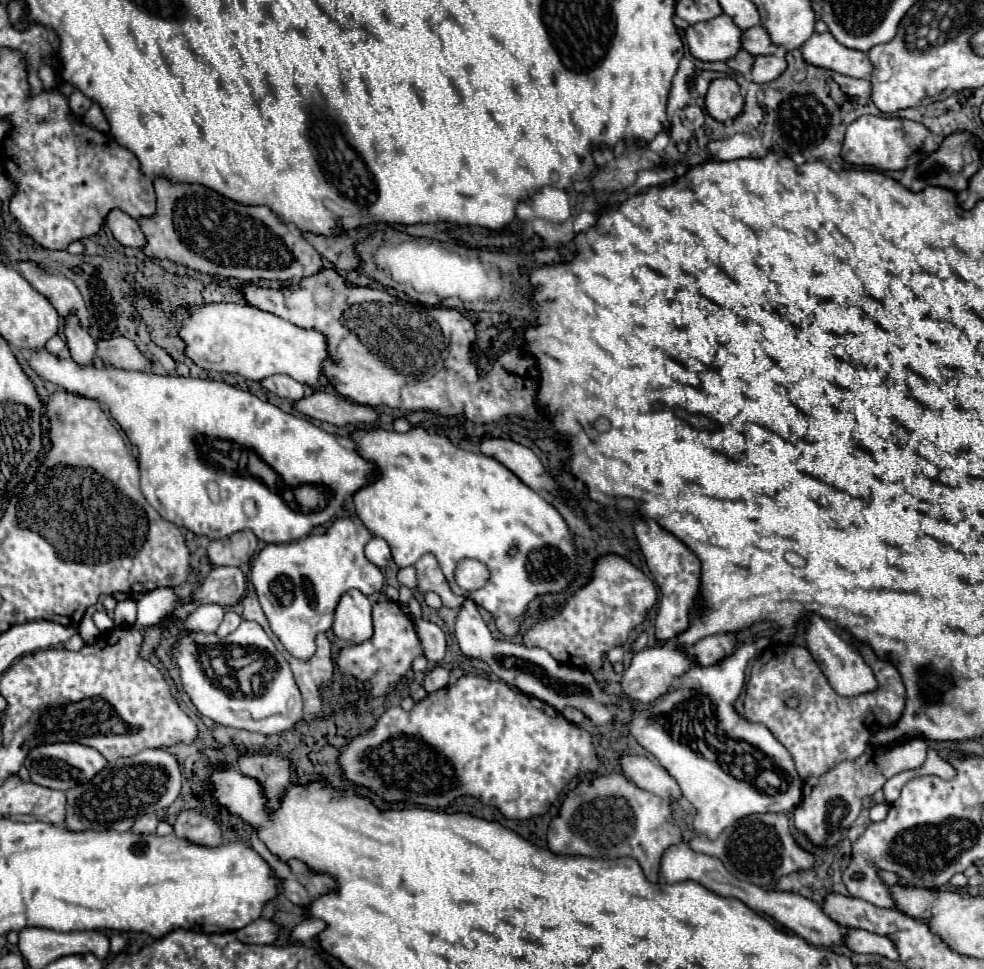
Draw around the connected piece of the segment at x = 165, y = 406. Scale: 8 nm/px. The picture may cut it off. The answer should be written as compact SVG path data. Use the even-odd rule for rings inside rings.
M46 349L30 351L28 365L44 381L60 385L68 393L96 399L108 407L130 443L138 447L140 485L146 501L162 515L162 519L190 529L196 535L224 539L232 533L250 529L264 543L288 543L308 535L314 527L328 523L336 509L344 505L354 491L372 481L374 467L354 449L342 447L334 435L226 383L178 375L154 375L146 371L122 371L118 367L78 367L74 359L60 359ZM198 435L210 435L234 441L242 447L252 447L290 489L300 485L328 487L328 505L310 513L296 501L284 501L280 493L268 489L256 477L232 481L232 475L204 475L204 463L196 451ZM248 505L256 507L254 513Z

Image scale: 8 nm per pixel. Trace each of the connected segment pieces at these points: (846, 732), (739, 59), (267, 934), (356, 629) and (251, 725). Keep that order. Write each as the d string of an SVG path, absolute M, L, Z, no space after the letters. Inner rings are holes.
M856 641L856 647L860 649L864 661L872 667L874 677L878 681L878 691L876 693L868 693L868 695L860 695L860 697L840 697L828 683L828 679L824 677L822 669L818 667L818 663L812 659L812 655L798 645L788 645L782 651L766 651L762 653L752 667L752 679L748 681L748 693L744 699L744 717L748 721L754 723L764 723L772 735L790 751L794 763L796 763L796 771L802 779L806 777L818 777L826 771L830 771L834 765L838 765L840 761L854 761L858 755L864 753L866 745L868 745L868 737L870 732L875 733L881 728L876 717L881 717L879 713L888 715L888 725L896 723L902 715L904 709L904 685L900 679L900 673L896 671L896 667L890 661L882 661L874 655L874 651L868 645L860 645ZM788 697L798 697L800 705L796 709L790 709L784 705L784 699Z
M740 51L734 59L730 59L728 61L728 65L732 67L732 69L736 69L736 71L740 71L740 73L748 73L748 69L754 65L754 57L748 53L748 51Z
M256 919L254 923L238 929L234 935L238 937L238 941L242 943L260 943L260 945L266 945L266 943L272 943L276 939L276 933L278 933L278 927L272 923L272 921L266 921L266 919Z
M350 589L338 601L332 631L348 643L362 643L372 637L372 603L358 589Z
M242 621L240 627L230 633L224 643L234 643L234 645L242 645L242 647L258 647L258 649L266 649L268 653L272 653L272 657L278 661L278 671L272 679L272 685L268 685L268 689L264 691L264 695L260 697L238 697L238 695L228 695L224 689L216 687L208 677L206 673L202 671L200 667L200 651L202 647L206 645L216 645L220 643L218 635L216 633L186 633L182 635L180 639L176 639L170 647L172 655L174 655L174 661L176 665L180 667L180 679L182 679L182 687L184 691L188 693L190 701L196 705L196 709L212 719L214 723L218 725L224 725L224 727L234 727L234 729L246 729L246 731L256 731L256 733L262 733L262 735L274 735L274 733L284 733L284 731L290 731L294 729L294 725L302 719L302 695L298 691L298 685L294 683L294 675L290 671L290 665L286 663L286 659L282 657L282 653L274 647L274 643L270 641L270 637L264 633L264 629L254 623L254 621Z

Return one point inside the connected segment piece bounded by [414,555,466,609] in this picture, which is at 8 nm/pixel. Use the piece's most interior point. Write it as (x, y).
(430, 578)

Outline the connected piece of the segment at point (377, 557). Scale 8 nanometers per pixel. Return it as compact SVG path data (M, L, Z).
M380 537L370 539L370 543L366 545L366 557L378 567L386 567L390 563L390 559L392 559L388 543L384 539L380 539Z

